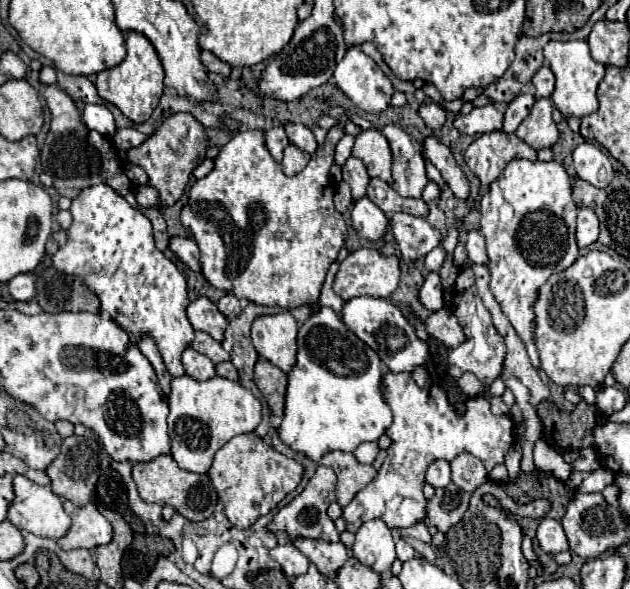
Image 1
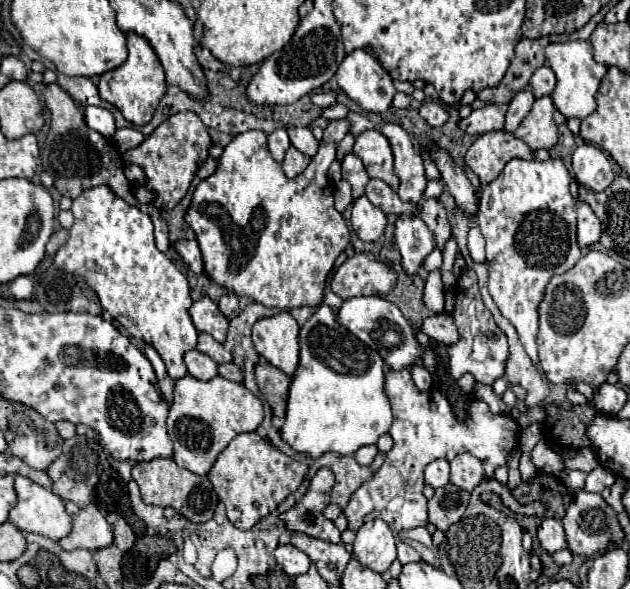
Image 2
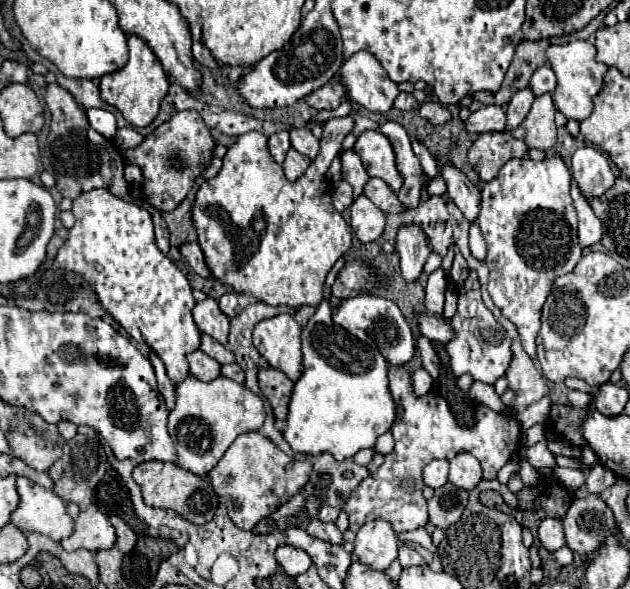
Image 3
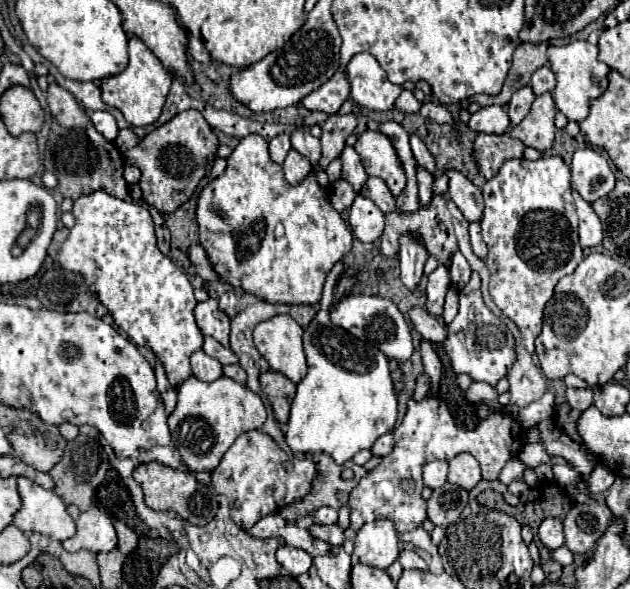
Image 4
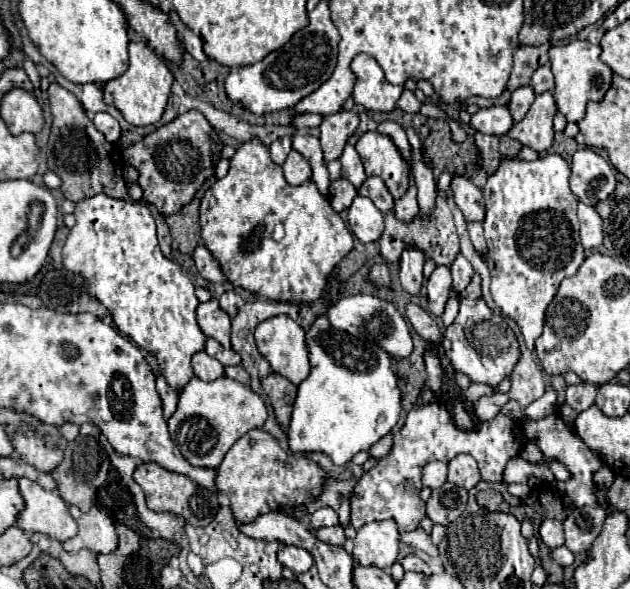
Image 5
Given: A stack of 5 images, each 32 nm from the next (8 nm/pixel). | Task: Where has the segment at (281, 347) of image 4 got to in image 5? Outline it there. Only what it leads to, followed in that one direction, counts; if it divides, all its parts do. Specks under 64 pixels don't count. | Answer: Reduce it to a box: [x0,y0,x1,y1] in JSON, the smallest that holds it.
[256,316,310,384]

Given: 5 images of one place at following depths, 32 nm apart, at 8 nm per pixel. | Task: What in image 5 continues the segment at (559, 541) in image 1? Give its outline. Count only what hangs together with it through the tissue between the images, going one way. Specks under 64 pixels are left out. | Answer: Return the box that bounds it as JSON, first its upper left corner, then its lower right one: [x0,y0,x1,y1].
[540,520,564,548]

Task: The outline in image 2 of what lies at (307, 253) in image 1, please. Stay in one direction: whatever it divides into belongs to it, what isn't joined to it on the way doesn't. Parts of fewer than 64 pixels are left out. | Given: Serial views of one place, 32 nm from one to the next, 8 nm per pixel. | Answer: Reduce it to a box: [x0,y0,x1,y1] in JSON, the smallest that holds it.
[188,118,350,308]

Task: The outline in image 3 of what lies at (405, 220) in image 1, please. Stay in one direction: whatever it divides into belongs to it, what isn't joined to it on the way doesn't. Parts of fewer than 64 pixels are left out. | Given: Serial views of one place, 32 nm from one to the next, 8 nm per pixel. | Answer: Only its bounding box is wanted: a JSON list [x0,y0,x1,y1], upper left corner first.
[396,226,430,284]

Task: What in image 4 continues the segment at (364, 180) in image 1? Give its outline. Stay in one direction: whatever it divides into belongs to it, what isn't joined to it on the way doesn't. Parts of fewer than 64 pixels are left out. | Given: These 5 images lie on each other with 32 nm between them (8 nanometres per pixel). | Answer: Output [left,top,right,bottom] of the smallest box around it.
[340,146,368,192]

